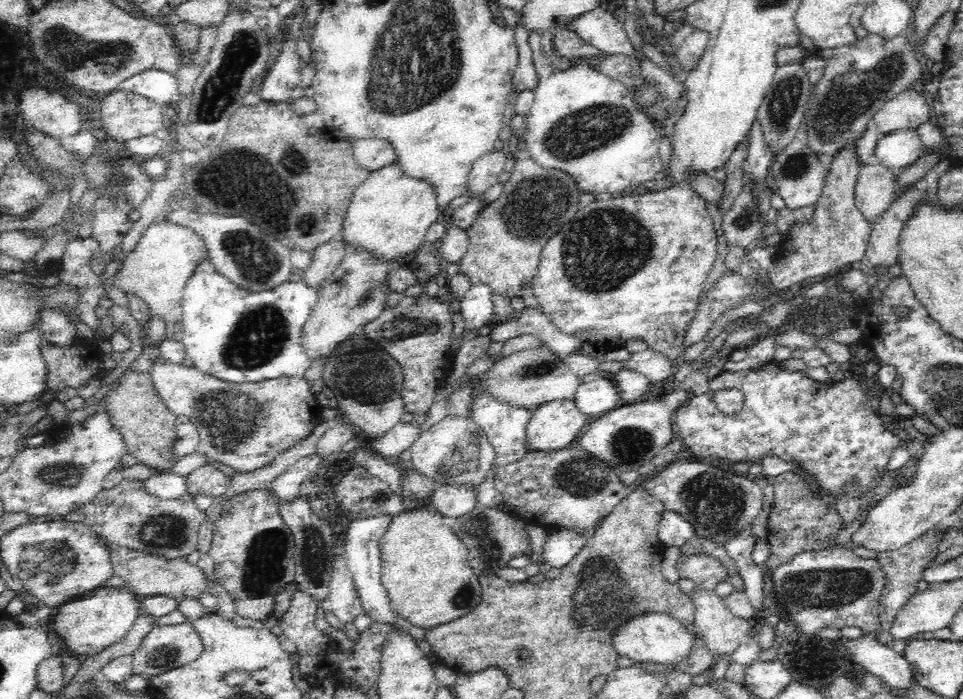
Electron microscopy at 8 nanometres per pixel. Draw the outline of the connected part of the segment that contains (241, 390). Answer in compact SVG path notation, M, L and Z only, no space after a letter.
M160 356L151 368L151 377L159 398L172 414L192 417L200 430L204 428L198 454L208 463L221 462L239 474L270 465L290 446L306 440L322 421L322 407L305 377L283 376L254 385L234 385L193 367L166 363Z

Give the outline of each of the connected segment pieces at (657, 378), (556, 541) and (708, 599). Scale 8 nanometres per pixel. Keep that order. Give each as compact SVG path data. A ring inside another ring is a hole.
M652 349L644 350L644 352L634 352L630 354L630 358L626 358L622 362L622 371L632 371L646 378L650 382L670 381L672 379L673 362L666 361L662 355L658 355Z
M566 528L555 529L546 535L542 548L542 558L552 567L566 566L578 554L589 534L578 534Z
M696 588L692 599L697 602L694 634L704 637L715 663L722 660L722 656L732 656L748 633L754 631L756 621L742 620L730 615L723 598L714 591L706 592Z

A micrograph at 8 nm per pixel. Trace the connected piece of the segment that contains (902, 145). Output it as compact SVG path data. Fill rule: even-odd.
M894 130L880 136L873 150L880 164L897 171L926 154L917 130Z

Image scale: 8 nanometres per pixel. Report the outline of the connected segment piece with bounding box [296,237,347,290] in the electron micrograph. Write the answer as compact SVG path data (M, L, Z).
M338 237L318 246L316 250L313 250L311 261L307 267L296 273L296 278L303 282L304 286L318 290L322 286L322 282L340 266L346 250L345 244Z

